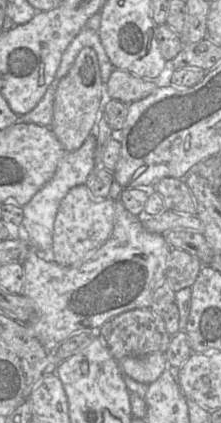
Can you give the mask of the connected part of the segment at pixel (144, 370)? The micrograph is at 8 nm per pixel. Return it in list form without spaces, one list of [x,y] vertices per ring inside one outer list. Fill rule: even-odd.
[[[155,352],[142,357],[127,357],[118,361],[123,375],[135,381],[150,384],[169,368],[165,352]]]

